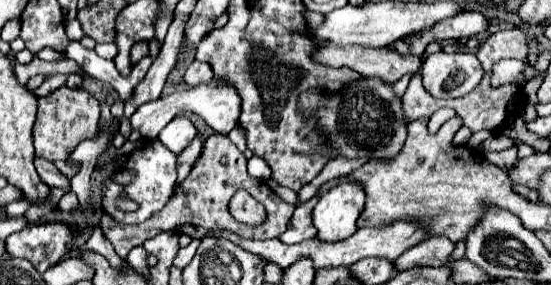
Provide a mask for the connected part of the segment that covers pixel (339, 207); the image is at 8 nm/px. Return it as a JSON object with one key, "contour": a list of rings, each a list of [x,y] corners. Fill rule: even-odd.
{"contour":[[[343,183],[319,197],[313,209],[313,227],[323,243],[337,243],[357,231],[357,217],[365,203],[365,191],[357,183]]]}

